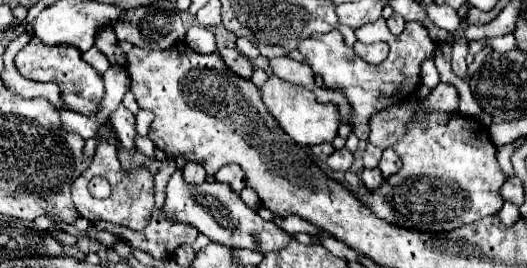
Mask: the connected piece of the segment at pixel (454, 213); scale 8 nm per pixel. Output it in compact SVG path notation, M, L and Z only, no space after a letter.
M404 101L372 115L370 143L394 149L400 155L404 167L396 175L388 177L378 191L360 195L360 201L366 203L380 219L418 231L452 231L456 227L474 223L486 215L496 215L504 205L500 187L504 185L506 175L496 161L496 145L492 143L488 129L480 125L476 117L468 117L462 113L430 111L422 119L418 119L416 113L418 101Z

